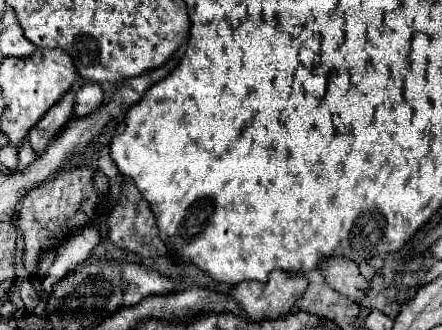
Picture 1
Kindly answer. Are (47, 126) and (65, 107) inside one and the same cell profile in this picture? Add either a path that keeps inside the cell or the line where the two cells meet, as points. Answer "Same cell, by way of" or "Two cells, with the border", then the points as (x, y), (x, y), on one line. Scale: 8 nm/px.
Same cell, by way of (59, 120)

